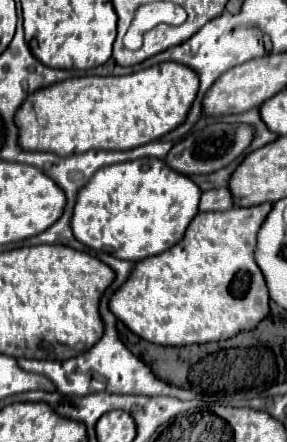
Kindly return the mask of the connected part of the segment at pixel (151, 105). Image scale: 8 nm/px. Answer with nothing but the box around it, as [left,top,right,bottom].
[16,61,198,157]

